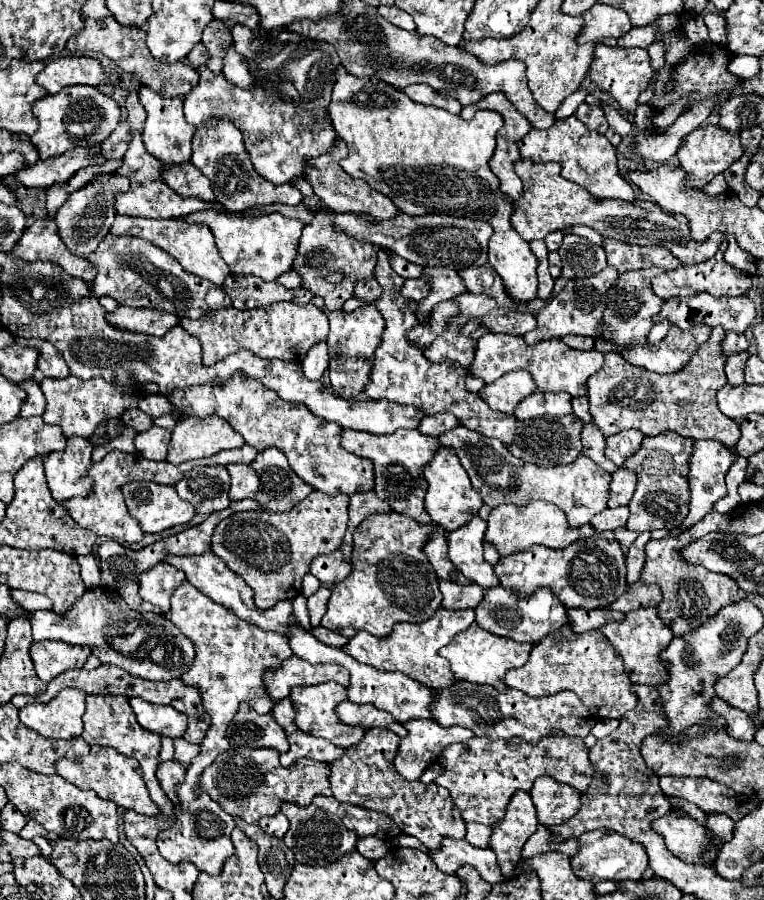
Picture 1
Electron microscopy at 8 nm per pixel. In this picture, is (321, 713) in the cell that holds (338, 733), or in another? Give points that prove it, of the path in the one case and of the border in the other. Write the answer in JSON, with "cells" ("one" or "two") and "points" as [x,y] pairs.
{"cells":"one","points":[[326,727]]}

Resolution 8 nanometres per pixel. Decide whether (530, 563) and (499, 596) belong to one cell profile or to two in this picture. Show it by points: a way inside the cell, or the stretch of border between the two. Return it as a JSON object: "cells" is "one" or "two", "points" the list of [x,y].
{"cells":"two","points":[[500,584],[507,589],[514,590],[514,592],[519,592],[522,596],[531,596],[540,588],[550,589],[565,607]]}

